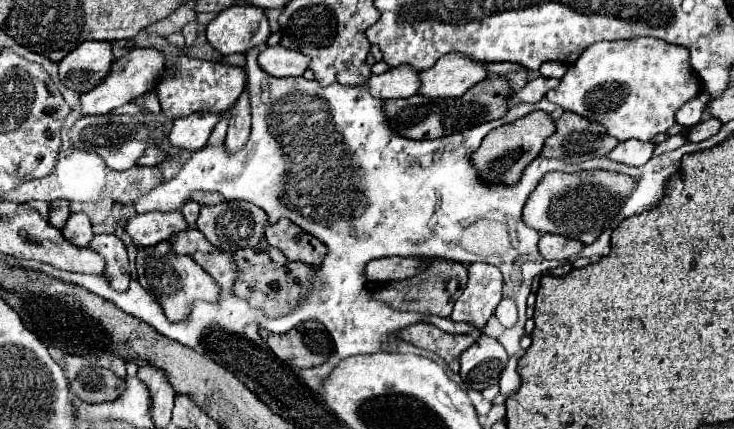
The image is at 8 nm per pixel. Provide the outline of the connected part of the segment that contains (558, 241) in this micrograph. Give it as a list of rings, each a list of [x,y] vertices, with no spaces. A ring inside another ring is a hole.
[[[607,170],[545,174],[523,208],[523,222],[533,230],[541,232],[541,240],[539,240],[541,256],[547,260],[567,260],[571,256],[577,256],[585,244],[593,244],[619,214],[621,202],[629,198],[629,192],[633,192],[635,184],[637,184],[635,178]]]

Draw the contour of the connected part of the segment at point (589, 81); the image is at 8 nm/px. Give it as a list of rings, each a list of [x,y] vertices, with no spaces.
[[[633,38],[595,42],[589,46],[581,58],[569,66],[567,74],[561,78],[561,84],[547,92],[547,100],[561,106],[563,110],[571,110],[583,118],[601,122],[607,128],[607,134],[615,136],[617,140],[653,140],[655,134],[667,132],[675,124],[675,112],[701,92],[703,82],[699,74],[689,66],[689,50],[661,42],[657,38]]]

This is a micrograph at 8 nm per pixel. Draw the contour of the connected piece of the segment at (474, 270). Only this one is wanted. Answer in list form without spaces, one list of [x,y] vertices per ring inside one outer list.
[[[471,264],[467,268],[469,282],[463,290],[461,298],[455,302],[451,312],[453,320],[459,322],[473,322],[477,328],[483,328],[491,314],[501,302],[501,286],[503,276],[491,264]]]

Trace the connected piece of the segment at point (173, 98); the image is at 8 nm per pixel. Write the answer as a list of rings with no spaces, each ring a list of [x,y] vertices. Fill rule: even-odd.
[[[181,56],[177,68],[173,72],[167,70],[163,74],[161,84],[157,84],[155,90],[157,90],[163,112],[171,118],[179,118],[179,116],[187,116],[191,112],[201,112],[201,110],[211,110],[215,114],[223,114],[231,110],[237,98],[241,96],[241,92],[245,90],[245,84],[247,84],[245,70],[239,66]]]

